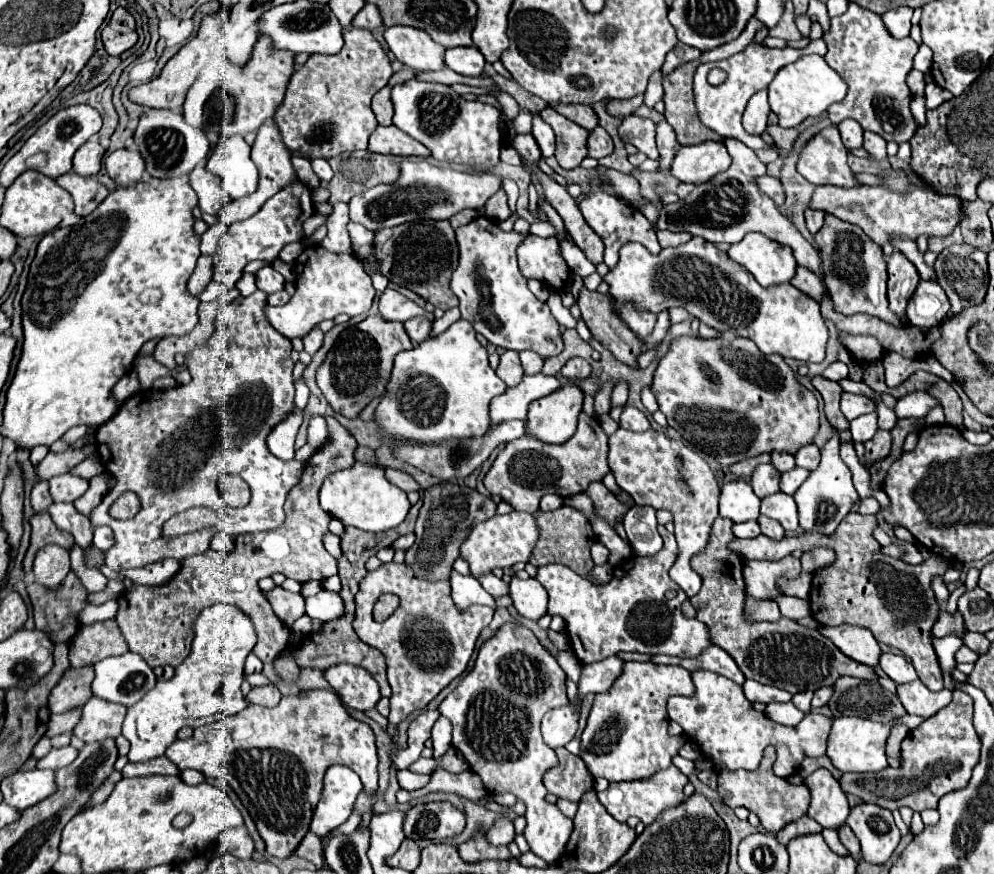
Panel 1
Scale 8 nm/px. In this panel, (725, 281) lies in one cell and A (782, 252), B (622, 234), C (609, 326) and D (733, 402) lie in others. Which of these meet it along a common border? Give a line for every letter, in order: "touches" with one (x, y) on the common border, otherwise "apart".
A: touches (752, 273)
B: touches (638, 243)
C: touches (611, 298)
D: touches (755, 344)

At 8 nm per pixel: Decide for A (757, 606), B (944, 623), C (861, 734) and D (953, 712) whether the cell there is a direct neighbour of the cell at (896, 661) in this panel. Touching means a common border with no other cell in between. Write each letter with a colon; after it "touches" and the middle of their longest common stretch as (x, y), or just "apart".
A: apart
B: apart
C: apart
D: apart

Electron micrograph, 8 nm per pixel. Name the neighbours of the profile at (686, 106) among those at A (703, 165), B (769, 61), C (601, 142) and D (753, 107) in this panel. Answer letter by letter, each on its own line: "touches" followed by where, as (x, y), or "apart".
A: touches (700, 142)
B: touches (696, 108)
C: apart
D: apart

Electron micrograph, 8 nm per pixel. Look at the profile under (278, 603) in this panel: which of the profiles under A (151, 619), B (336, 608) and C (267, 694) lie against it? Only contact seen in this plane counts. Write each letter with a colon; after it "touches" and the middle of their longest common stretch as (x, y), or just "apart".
A: touches (274, 612)
B: touches (304, 607)
C: apart

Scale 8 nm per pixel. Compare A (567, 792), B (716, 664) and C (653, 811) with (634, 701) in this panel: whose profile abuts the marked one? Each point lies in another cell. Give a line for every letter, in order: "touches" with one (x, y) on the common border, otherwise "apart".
A: touches (586, 766)
B: touches (670, 665)
C: touches (641, 779)

